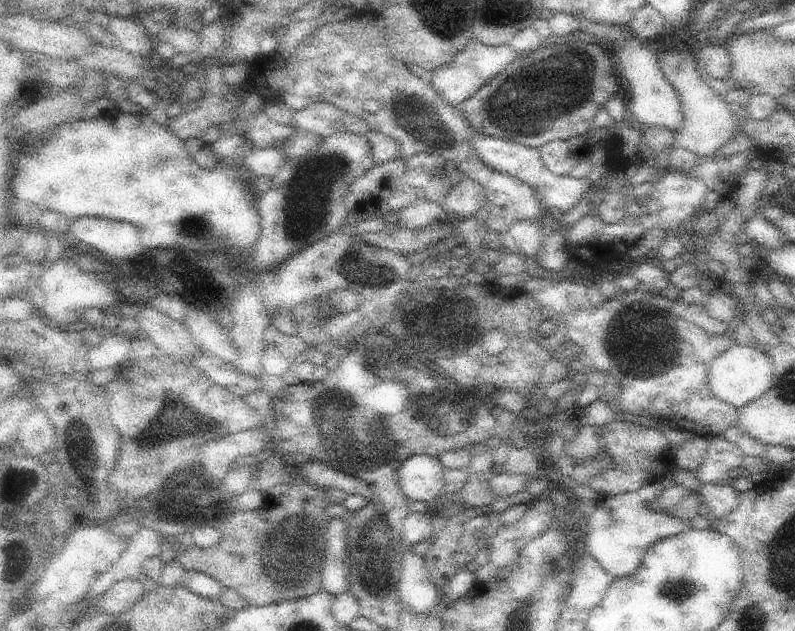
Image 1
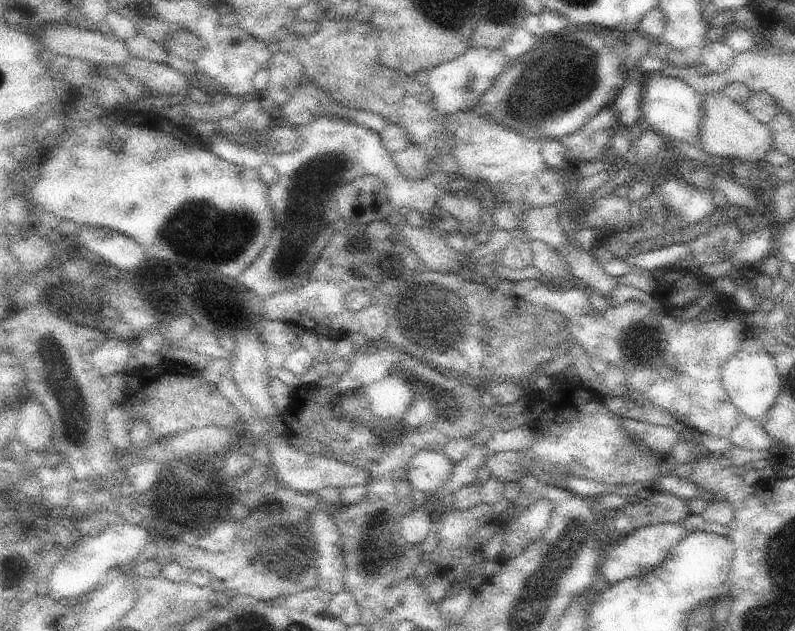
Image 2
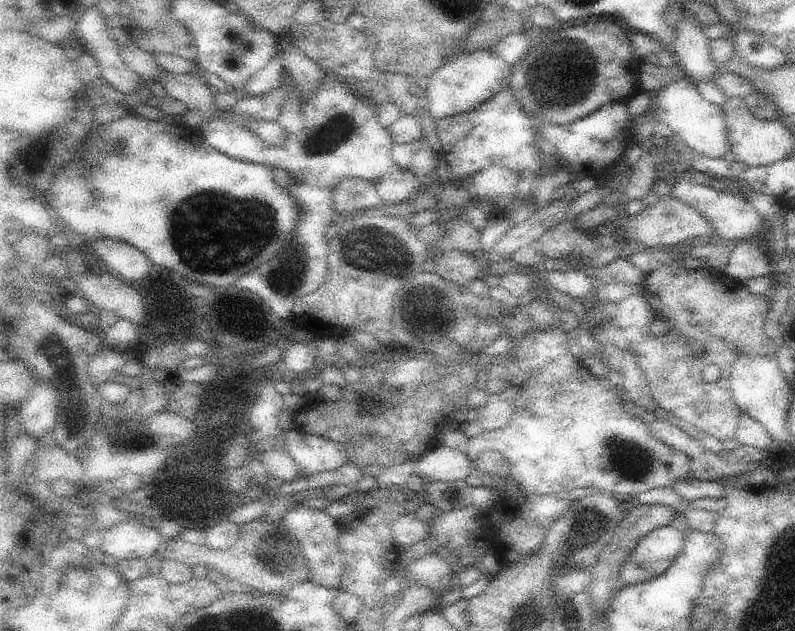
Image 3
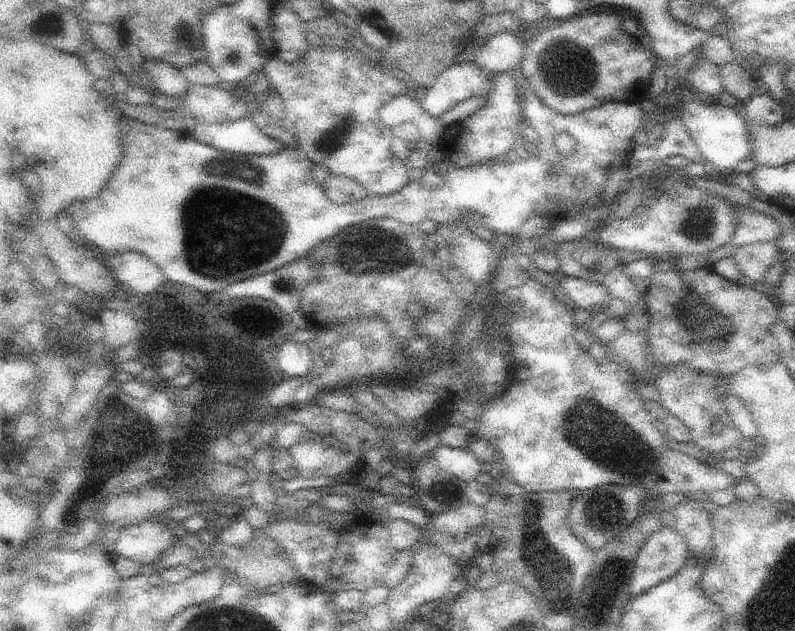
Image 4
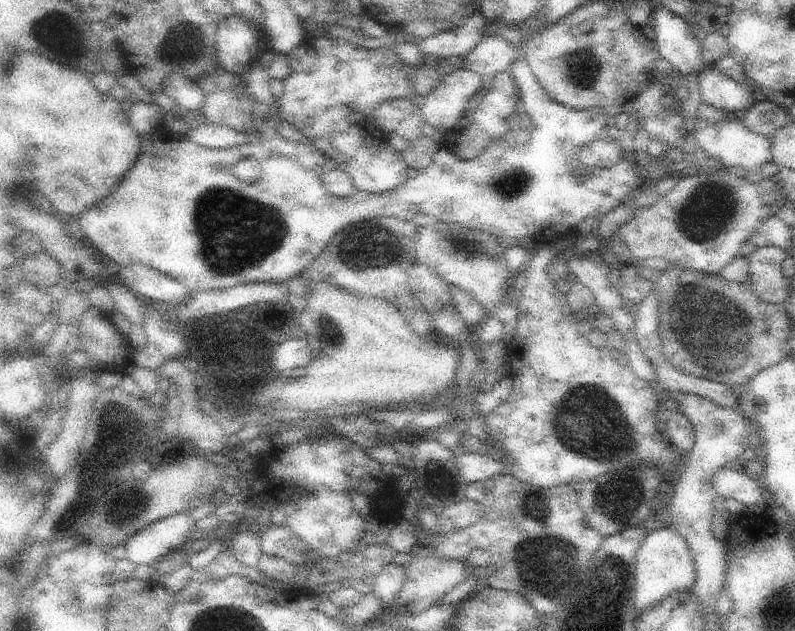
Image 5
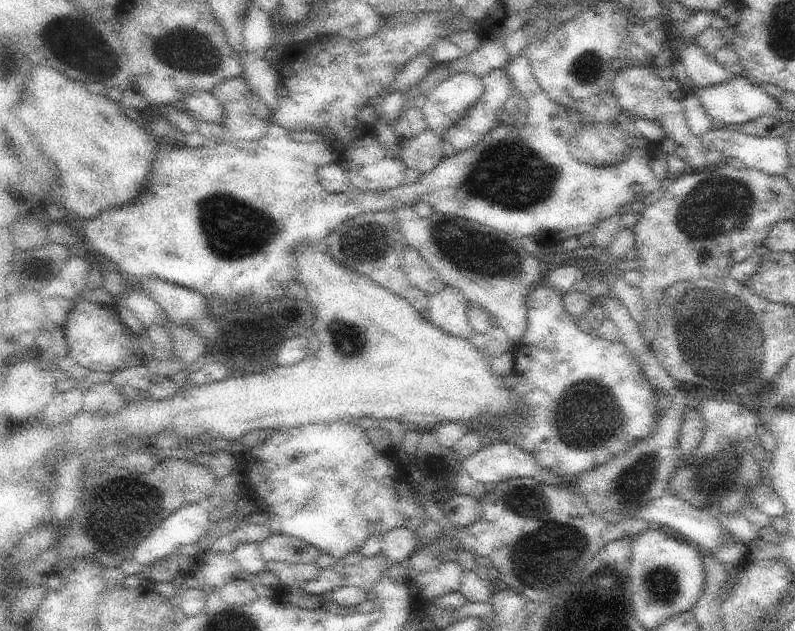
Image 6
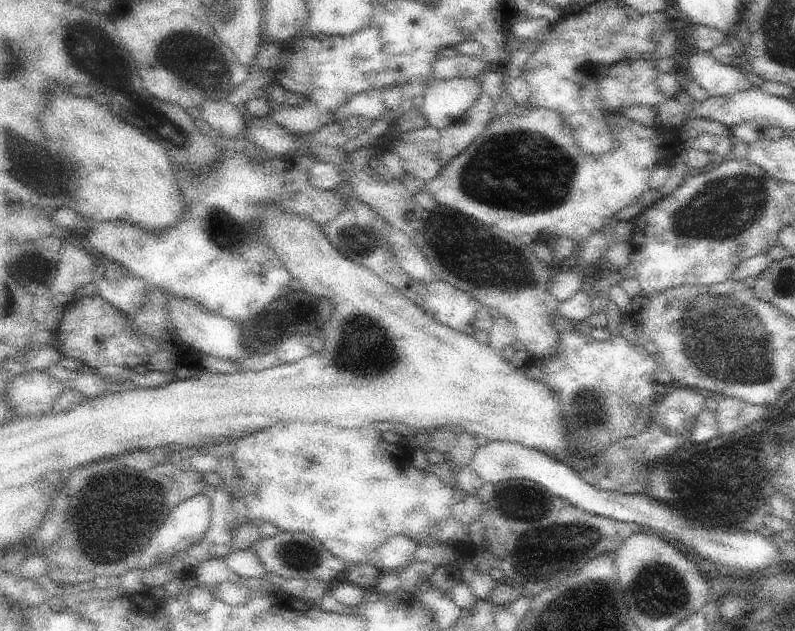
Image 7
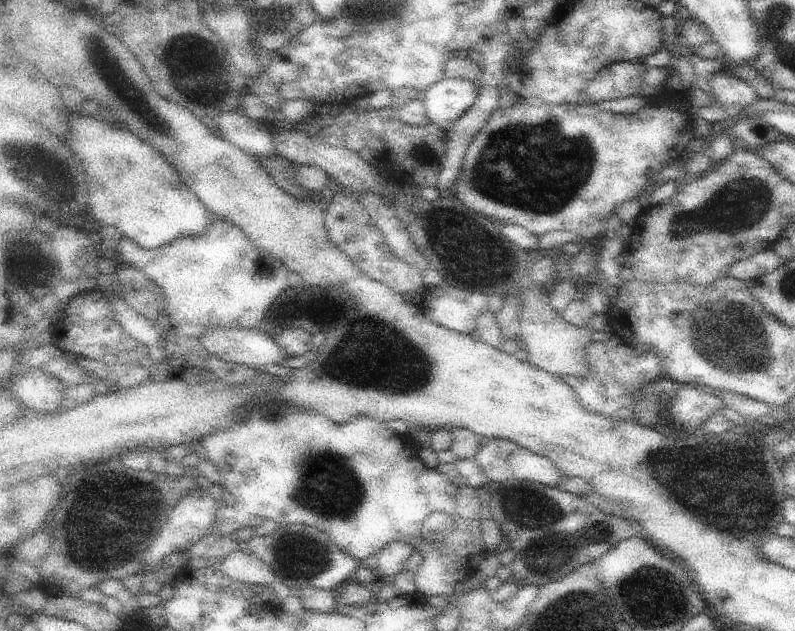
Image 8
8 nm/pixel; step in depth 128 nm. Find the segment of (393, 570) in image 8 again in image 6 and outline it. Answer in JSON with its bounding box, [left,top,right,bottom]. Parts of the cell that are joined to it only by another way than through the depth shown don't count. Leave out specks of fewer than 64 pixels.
[381,528,420,568]

